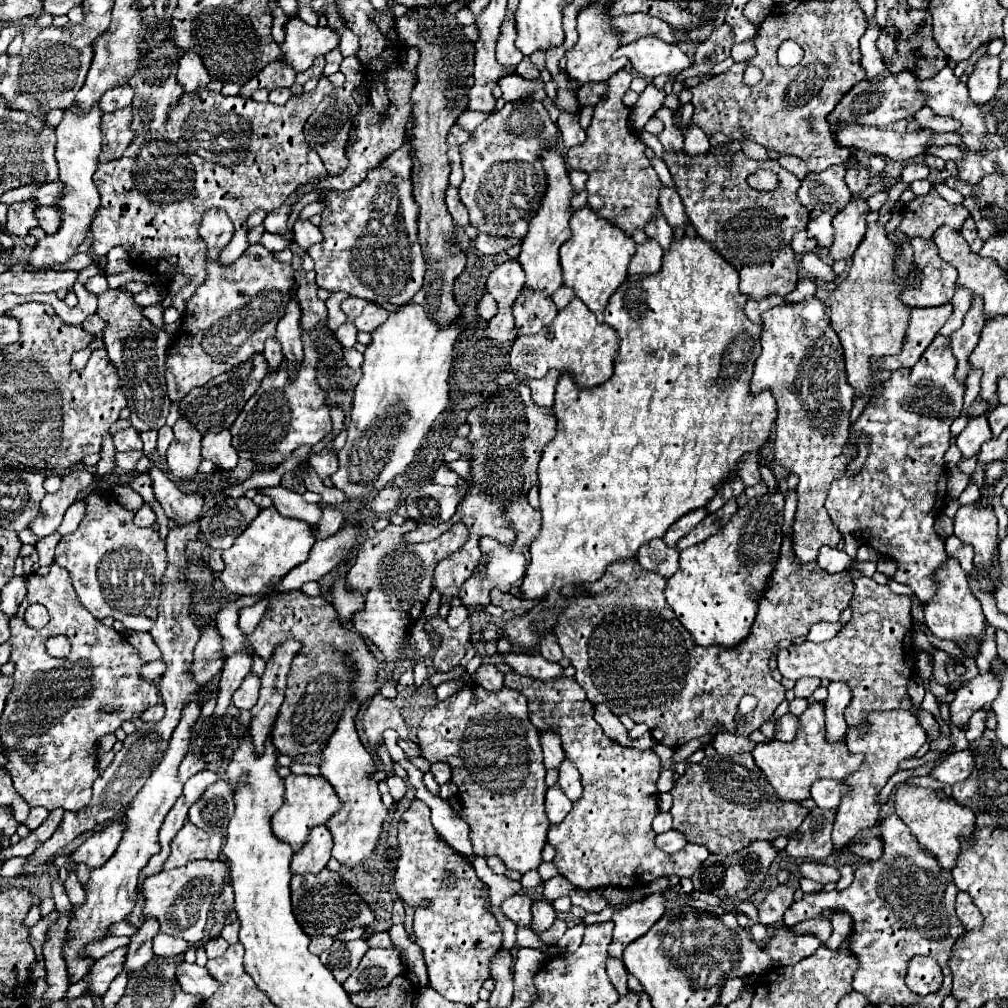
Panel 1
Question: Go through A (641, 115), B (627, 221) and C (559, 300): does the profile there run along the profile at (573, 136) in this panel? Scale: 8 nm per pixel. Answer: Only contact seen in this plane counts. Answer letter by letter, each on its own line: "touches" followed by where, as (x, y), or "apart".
A: apart
B: touches (580, 143)
C: apart

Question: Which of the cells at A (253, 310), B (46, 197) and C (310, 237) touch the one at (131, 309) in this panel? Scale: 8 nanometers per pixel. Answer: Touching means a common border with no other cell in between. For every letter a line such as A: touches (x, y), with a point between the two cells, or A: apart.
A: touches (164, 372)
B: apart
C: apart

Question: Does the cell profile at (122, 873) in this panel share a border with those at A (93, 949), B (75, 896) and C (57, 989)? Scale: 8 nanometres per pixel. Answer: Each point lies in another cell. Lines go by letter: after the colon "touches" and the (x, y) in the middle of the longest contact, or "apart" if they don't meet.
A: touches (88, 943)
B: touches (84, 897)
C: touches (63, 954)

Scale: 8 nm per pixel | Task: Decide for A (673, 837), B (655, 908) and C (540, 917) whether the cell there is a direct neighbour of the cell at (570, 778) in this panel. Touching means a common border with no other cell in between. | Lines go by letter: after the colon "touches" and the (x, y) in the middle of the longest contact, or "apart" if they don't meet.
A: apart
B: apart
C: apart

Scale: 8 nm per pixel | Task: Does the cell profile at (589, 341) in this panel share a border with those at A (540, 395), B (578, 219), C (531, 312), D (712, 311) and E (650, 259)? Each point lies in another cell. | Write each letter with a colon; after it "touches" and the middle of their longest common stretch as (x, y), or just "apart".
A: touches (546, 375)
B: touches (589, 309)
C: touches (540, 331)
D: touches (613, 364)
E: apart

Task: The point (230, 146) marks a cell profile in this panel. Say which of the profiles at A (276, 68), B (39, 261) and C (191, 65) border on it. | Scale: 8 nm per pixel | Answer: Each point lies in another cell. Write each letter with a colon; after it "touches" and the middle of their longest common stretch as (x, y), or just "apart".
A: touches (243, 98)
B: touches (98, 192)
C: touches (196, 90)

